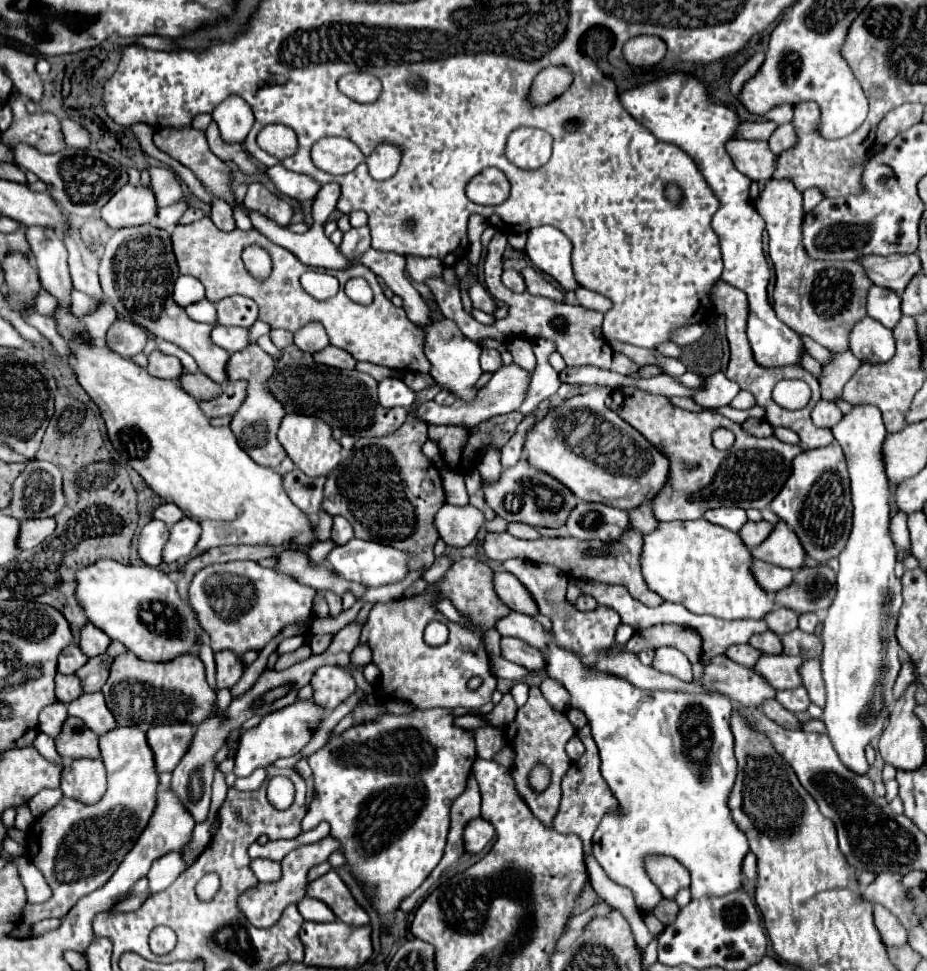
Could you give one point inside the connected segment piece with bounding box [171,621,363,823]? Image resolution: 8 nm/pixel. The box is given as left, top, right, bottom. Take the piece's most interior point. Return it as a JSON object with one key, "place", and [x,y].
{"place":[192,778]}

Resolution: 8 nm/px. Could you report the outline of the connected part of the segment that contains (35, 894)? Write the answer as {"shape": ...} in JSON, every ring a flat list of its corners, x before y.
{"shape":[[23,855,23,865,17,865,17,871,19,871,19,879,25,887,29,903,45,903,51,899,51,891,45,883,41,871,31,863,29,857]]}

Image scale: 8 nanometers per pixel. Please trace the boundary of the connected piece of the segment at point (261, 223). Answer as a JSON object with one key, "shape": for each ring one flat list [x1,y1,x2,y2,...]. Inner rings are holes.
{"shape":[[249,211,253,227,257,227,267,239,271,239,275,245,281,245,295,253,301,262,313,267,324,267,327,269,343,269,347,267,347,259,339,253,339,249,323,235,323,225,315,225,297,235,289,229,277,225,275,221,265,219,259,213]]}

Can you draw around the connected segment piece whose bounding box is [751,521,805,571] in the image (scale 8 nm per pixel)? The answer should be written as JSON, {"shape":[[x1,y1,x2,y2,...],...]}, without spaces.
{"shape":[[781,521,773,527,769,539,765,539,761,547,751,549,751,555,755,559,761,559,765,563,773,563,777,567,785,567,791,571,797,571,805,563,805,551,797,535]]}

